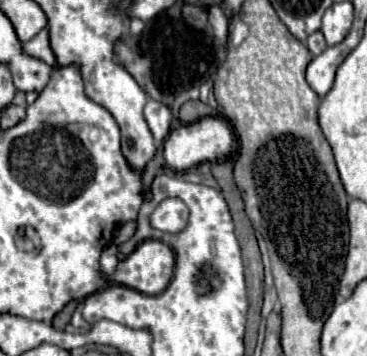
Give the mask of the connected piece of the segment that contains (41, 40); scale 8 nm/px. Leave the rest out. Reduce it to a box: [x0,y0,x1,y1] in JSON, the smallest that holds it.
[23,28,57,66]

